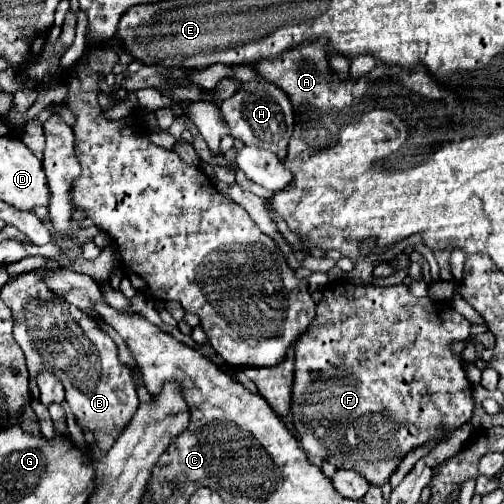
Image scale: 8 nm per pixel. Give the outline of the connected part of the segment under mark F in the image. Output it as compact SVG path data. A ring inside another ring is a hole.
M337 283L329 285L323 289L323 299L317 303L315 309L315 319L307 327L307 331L297 339L295 343L295 379L293 379L293 403L291 403L291 415L293 415L293 427L299 433L301 447L307 451L307 455L321 457L323 461L329 461L337 469L353 469L359 475L363 475L369 485L383 487L391 475L397 471L399 463L415 449L427 445L431 439L445 439L449 437L455 429L461 425L469 423L473 409L475 409L475 399L473 399L473 389L471 383L459 363L459 355L455 355L449 345L451 341L463 341L469 337L469 327L471 323L457 313L449 305L441 305L431 301L429 297L417 299L411 295L407 285L393 285L393 287L377 287L377 285L353 285L353 283ZM371 437L381 437L381 457L375 457L377 453L377 443Z

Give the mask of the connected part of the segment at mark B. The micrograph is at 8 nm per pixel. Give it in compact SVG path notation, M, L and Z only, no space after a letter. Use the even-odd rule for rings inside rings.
M31 271L17 279L11 279L1 289L1 299L15 315L15 341L21 345L27 357L29 375L35 377L47 369L61 379L65 387L65 399L69 401L77 423L91 431L99 453L107 453L115 441L113 435L121 433L139 407L137 389L133 377L125 365L119 363L117 347L113 339L97 329L97 323L75 305L67 305L53 291L45 287L43 271Z

